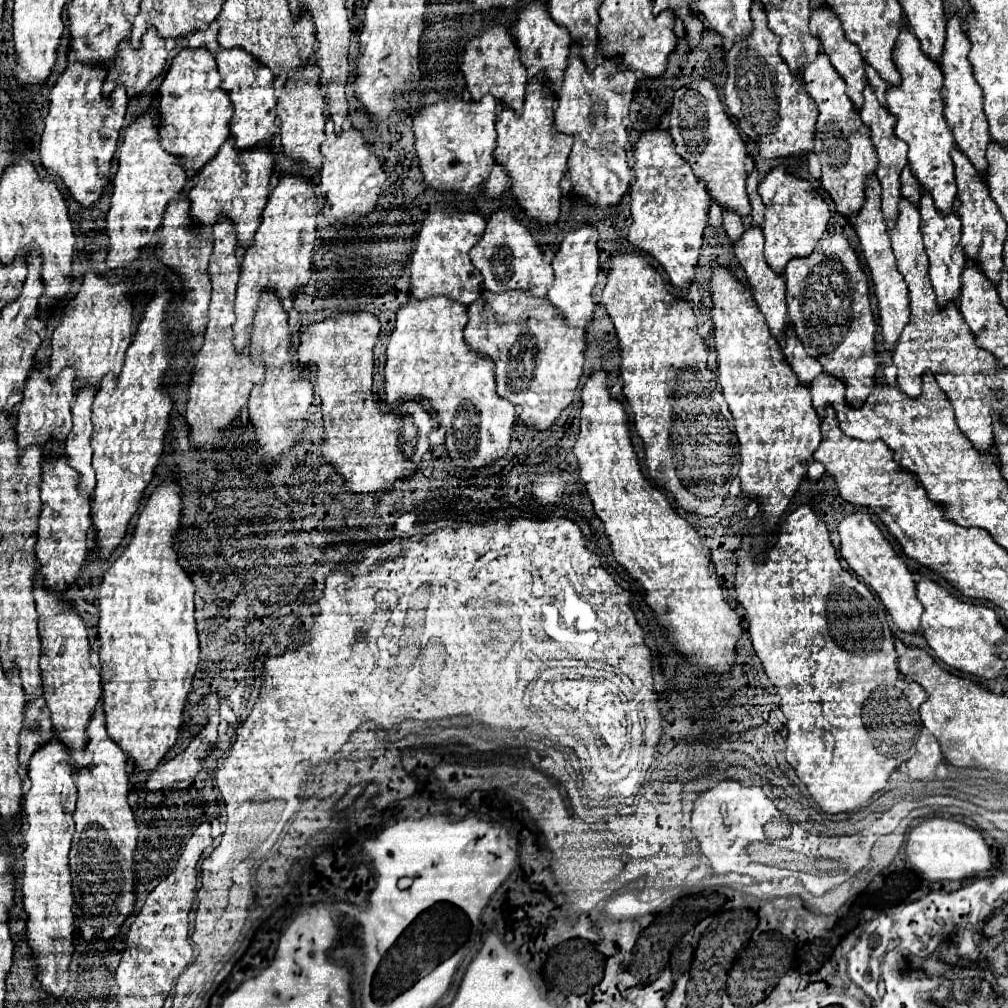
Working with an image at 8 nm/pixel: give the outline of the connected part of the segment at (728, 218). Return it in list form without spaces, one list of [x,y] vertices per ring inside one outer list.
[[[722,209],[722,213],[724,213],[724,231],[730,237],[730,241],[736,243],[736,239],[740,239],[740,233],[744,233],[742,219],[728,209]]]

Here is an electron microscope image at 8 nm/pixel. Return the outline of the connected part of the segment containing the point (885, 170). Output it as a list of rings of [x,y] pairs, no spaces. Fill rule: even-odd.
[[[866,85],[866,89],[864,89],[864,107],[860,109],[860,119],[864,121],[864,125],[868,125],[870,137],[872,137],[872,143],[874,143],[874,149],[876,149],[878,159],[880,159],[878,169],[876,169],[876,177],[878,177],[878,181],[882,185],[882,213],[884,213],[884,219],[886,219],[888,229],[892,229],[892,223],[896,223],[898,203],[902,199],[902,195],[900,195],[900,187],[902,187],[900,185],[900,173],[908,165],[908,157],[906,157],[908,145],[894,135],[896,117],[878,103],[878,99],[876,99],[876,95],[874,95],[874,91],[872,91],[870,85]]]

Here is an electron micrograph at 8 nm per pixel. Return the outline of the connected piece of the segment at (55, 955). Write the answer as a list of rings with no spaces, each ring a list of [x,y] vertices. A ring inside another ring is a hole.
[[[56,739],[48,745],[40,747],[32,761],[30,761],[30,789],[24,797],[24,811],[26,811],[26,831],[24,831],[24,873],[22,873],[22,893],[24,893],[24,911],[28,915],[26,923],[26,939],[32,947],[32,957],[38,967],[38,981],[46,993],[54,997],[62,997],[68,985],[68,971],[74,953],[74,913],[72,913],[72,887],[70,887],[70,865],[68,865],[68,851],[70,839],[74,833],[74,805],[76,805],[76,783],[74,783],[74,769],[70,765],[70,751]]]

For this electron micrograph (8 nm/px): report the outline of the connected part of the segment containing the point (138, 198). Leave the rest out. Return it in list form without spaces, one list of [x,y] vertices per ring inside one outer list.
[[[146,113],[138,117],[126,131],[124,131],[124,141],[120,145],[120,161],[118,161],[118,173],[112,181],[114,191],[112,191],[112,207],[106,215],[106,233],[110,237],[110,247],[108,247],[108,257],[106,265],[110,271],[116,271],[120,267],[130,267],[142,253],[144,247],[148,247],[152,235],[162,223],[164,211],[168,203],[184,189],[186,183],[186,171],[178,165],[178,159],[174,155],[168,155],[158,141],[158,117],[154,113]]]

